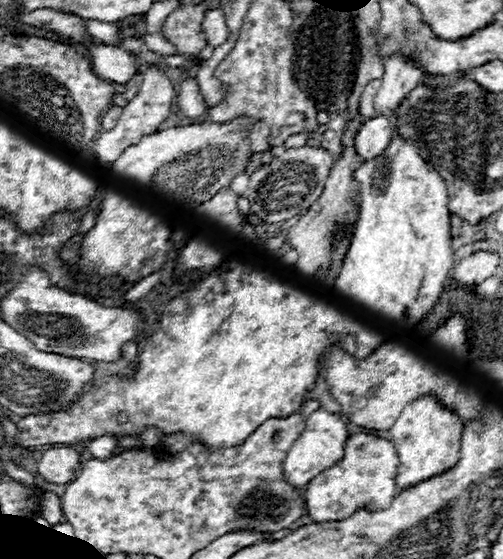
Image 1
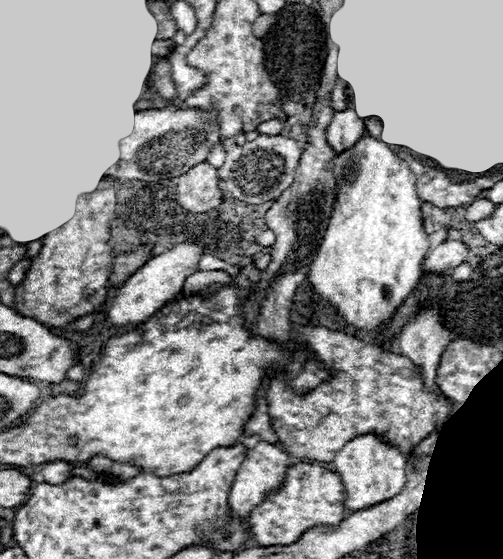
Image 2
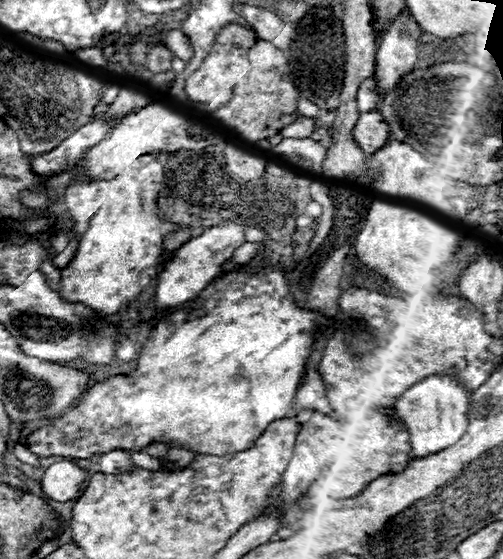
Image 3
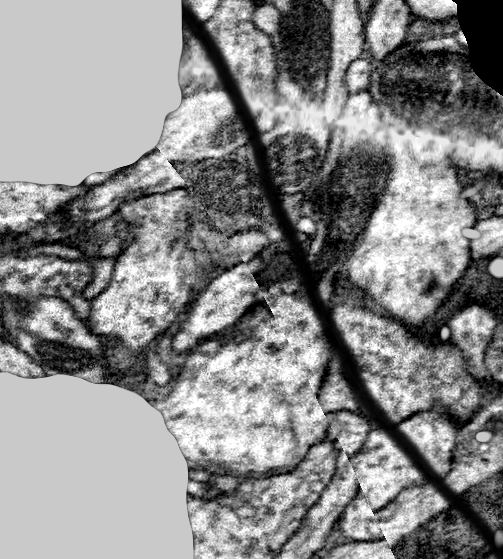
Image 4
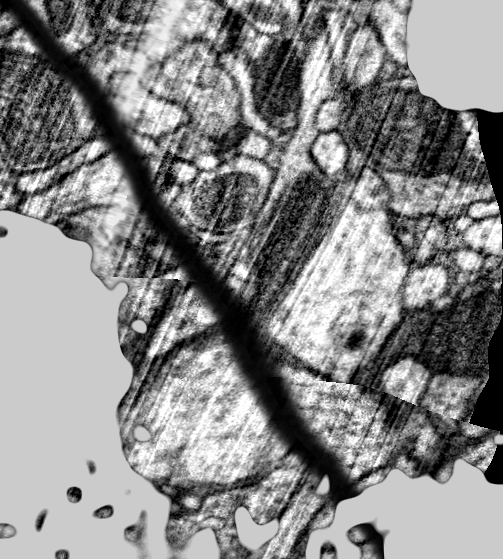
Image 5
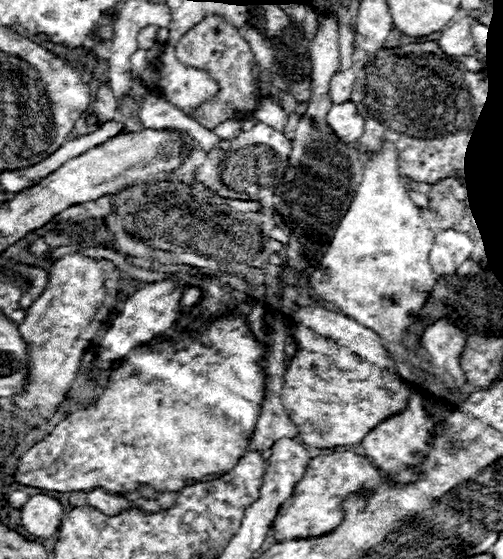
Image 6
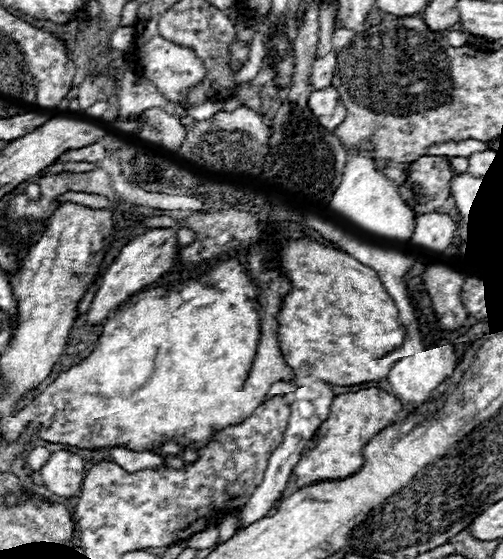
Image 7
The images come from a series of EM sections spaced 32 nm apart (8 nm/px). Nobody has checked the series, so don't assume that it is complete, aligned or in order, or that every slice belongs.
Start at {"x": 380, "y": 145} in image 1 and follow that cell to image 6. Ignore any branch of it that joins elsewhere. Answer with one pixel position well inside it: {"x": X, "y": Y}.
{"x": 343, "y": 119}

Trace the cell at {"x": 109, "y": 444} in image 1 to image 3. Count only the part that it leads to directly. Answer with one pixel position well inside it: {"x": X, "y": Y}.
{"x": 117, "y": 461}

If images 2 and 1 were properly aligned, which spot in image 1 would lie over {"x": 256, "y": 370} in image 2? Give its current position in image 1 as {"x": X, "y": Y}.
{"x": 315, "y": 332}

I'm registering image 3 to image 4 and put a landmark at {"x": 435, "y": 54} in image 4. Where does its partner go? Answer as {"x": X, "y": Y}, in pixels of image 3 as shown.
{"x": 447, "y": 77}

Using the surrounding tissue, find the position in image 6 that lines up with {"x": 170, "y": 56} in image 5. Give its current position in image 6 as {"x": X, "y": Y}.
{"x": 195, "y": 26}

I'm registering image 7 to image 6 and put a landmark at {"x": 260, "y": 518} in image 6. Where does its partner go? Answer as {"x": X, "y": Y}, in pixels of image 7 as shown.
{"x": 284, "y": 463}

